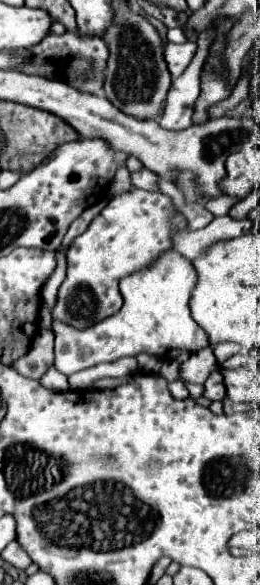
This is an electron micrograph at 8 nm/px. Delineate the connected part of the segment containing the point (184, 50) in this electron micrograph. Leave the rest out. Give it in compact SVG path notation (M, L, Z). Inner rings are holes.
M185 42L185 44L167 44L165 50L165 58L167 58L167 66L171 70L173 78L179 78L187 66L191 64L193 56L197 52L197 44L195 42Z

